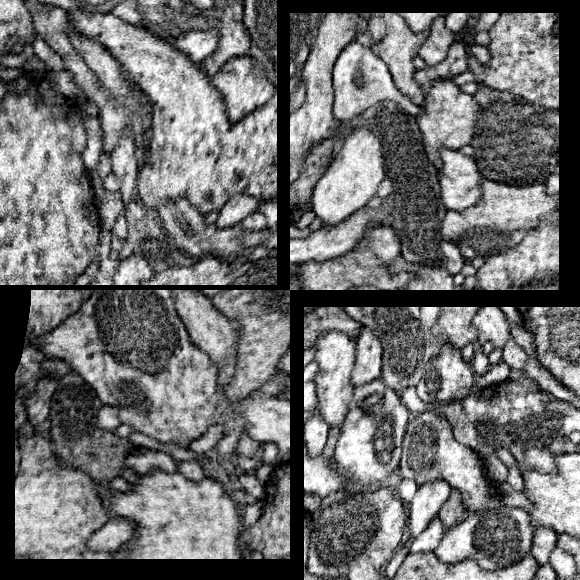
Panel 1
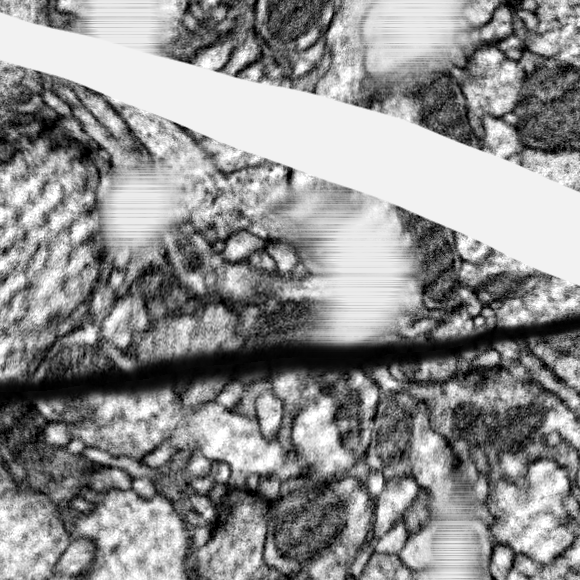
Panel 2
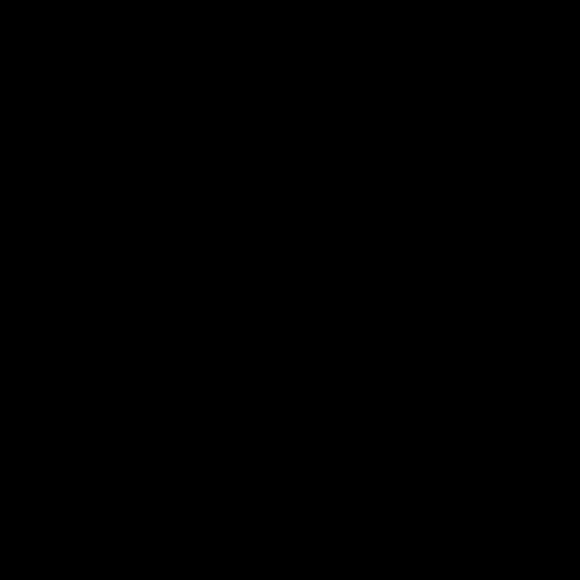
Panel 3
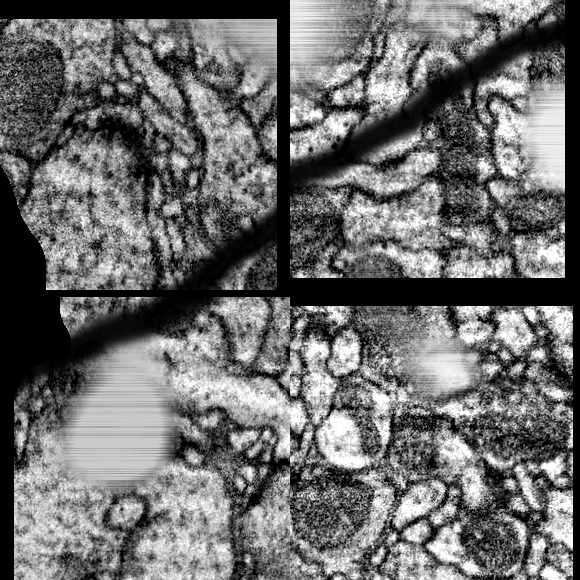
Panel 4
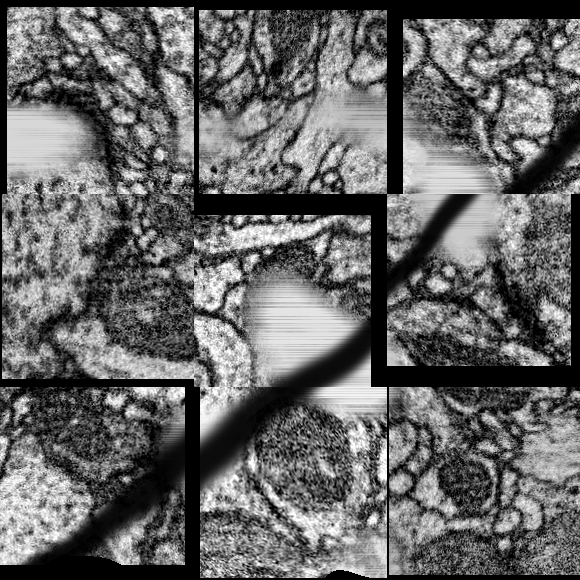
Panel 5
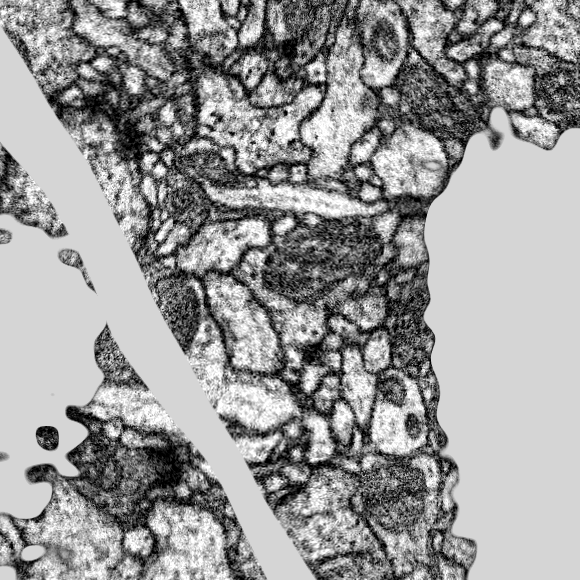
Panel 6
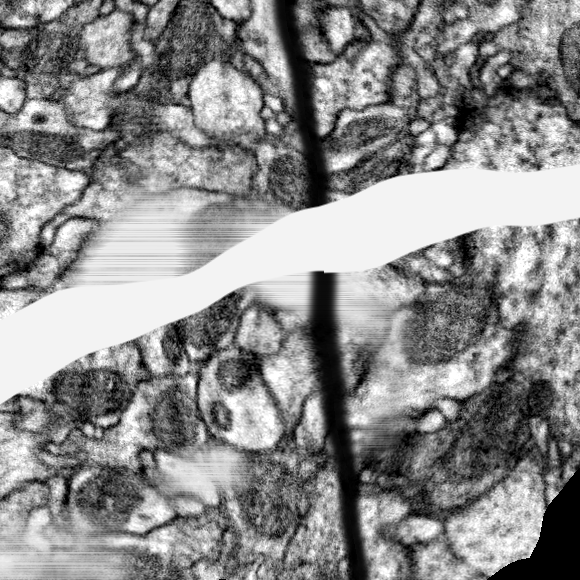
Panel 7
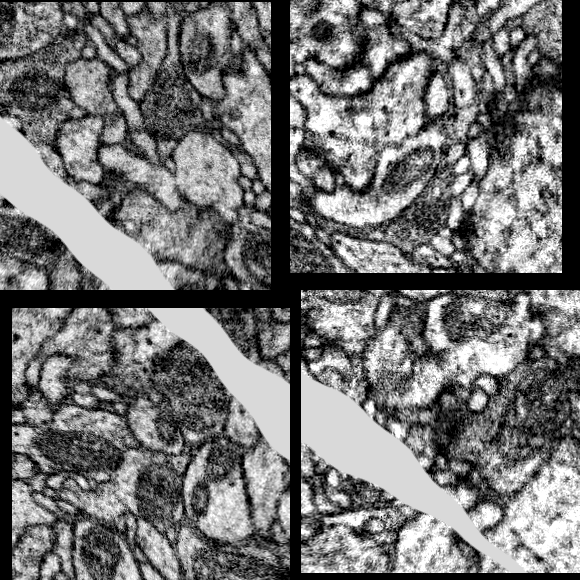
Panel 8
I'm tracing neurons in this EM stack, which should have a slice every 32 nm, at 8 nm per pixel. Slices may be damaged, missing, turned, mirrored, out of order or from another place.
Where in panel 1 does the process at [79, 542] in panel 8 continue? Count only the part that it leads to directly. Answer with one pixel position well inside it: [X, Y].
[496, 536]

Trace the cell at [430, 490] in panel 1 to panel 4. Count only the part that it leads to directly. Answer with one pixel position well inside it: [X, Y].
[422, 498]

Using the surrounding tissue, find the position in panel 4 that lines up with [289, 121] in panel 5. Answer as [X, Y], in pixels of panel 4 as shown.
[328, 132]

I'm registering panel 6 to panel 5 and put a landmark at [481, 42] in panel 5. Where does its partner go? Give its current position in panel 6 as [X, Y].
[454, 27]

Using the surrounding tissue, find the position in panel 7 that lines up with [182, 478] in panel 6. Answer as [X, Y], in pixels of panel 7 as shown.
[369, 464]

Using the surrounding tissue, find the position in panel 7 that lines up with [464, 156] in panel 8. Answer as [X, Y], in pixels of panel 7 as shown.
[429, 130]

